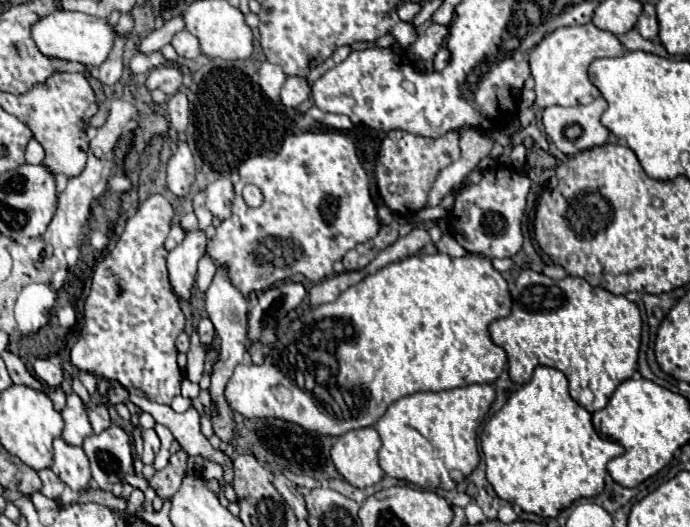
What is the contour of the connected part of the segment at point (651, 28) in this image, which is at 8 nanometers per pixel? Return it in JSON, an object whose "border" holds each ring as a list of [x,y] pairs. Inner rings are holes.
{"border":[[[644,4],[644,12],[638,18],[636,30],[646,38],[646,40],[654,40],[658,36],[658,18],[656,18],[656,10],[652,4]]]}

